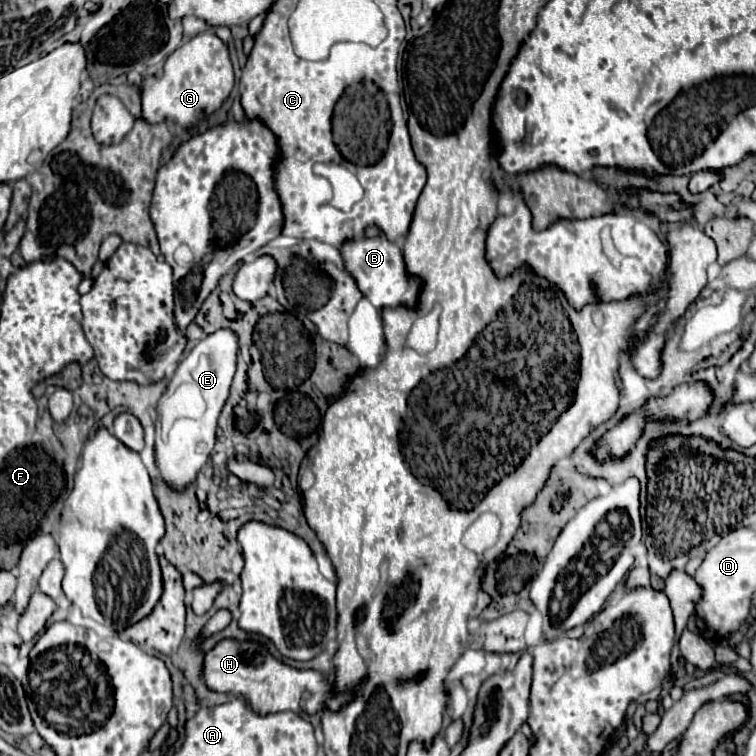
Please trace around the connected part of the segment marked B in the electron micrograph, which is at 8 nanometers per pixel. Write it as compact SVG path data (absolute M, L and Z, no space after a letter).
M383 234L375 238L361 238L359 242L345 242L343 248L343 258L345 258L345 268L357 278L357 286L363 292L365 298L373 302L377 308L417 308L419 296L423 290L423 280L419 276L413 276L407 272L405 262L403 262L403 252L389 242Z

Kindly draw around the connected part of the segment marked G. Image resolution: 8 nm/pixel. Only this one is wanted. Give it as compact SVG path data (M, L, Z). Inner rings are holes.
M203 32L177 48L165 62L165 72L161 78L145 76L141 84L143 94L143 114L149 122L173 120L179 126L193 126L203 116L215 112L223 100L229 96L235 84L233 66L229 60L227 44L213 32Z

